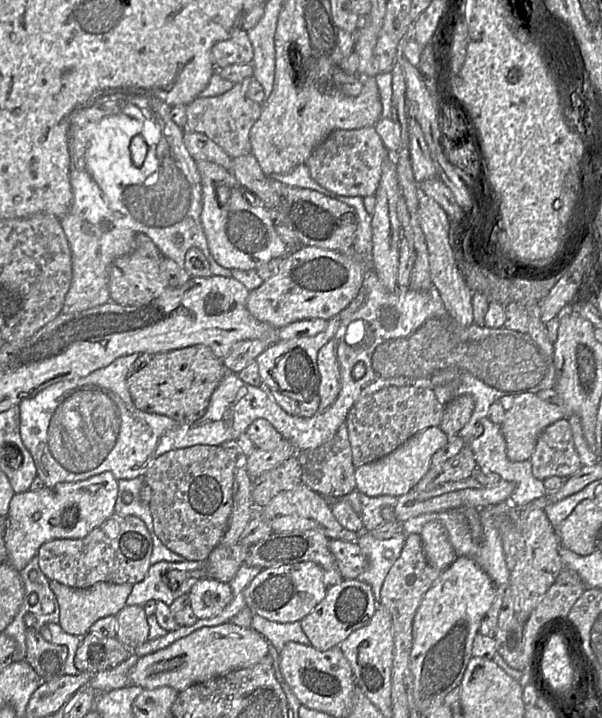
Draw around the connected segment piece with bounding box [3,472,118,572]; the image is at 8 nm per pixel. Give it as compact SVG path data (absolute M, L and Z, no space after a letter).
M103 472L83 481L58 483L14 494L3 519L6 562L19 572L36 556L44 542L84 538L114 515L117 494L118 480L111 472Z

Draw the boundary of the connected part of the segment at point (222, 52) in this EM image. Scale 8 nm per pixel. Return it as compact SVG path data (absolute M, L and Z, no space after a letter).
M237 29L229 39L214 44L211 54L217 70L232 64L252 63L254 52L248 31Z

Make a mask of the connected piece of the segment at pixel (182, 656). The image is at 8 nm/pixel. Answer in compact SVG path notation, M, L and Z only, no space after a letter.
M231 622L200 628L168 647L140 657L129 670L129 685L143 689L168 686L178 692L186 688L251 667L269 654L269 642L252 628L242 628Z

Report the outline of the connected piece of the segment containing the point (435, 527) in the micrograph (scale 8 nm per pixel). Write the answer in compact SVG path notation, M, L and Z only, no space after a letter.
M437 521L427 523L419 534L427 563L438 570L444 570L456 559L446 528Z

